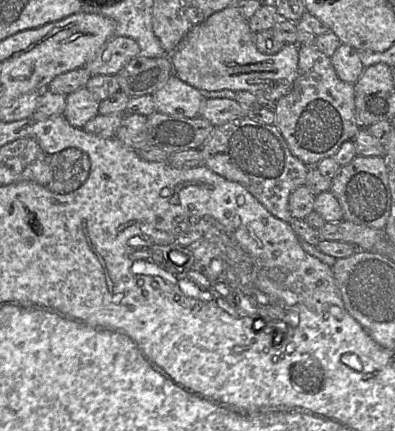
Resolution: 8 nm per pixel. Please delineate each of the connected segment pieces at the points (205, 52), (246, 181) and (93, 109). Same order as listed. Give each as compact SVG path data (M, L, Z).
M236 6L218 11L194 26L168 55L172 65L172 74L200 91L248 91L277 101L291 90L297 77L299 46L286 44L276 54L263 54L255 45L254 34L249 27L248 20L242 16Z
M248 116L229 121L214 127L213 132L200 149L203 165L225 179L237 182L246 188L273 216L290 222L292 215L289 211L289 197L300 186L305 185L310 169L289 150L279 129L250 119Z
M82 87L66 96L66 107L62 115L71 126L82 128L99 114L99 104L90 91Z

